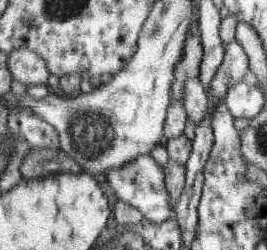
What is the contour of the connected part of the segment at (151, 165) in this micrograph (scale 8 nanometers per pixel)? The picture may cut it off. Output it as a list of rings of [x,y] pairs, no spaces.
[[[140,155],[136,161],[128,162],[119,168],[110,168],[106,177],[117,199],[138,210],[145,220],[162,223],[174,216],[170,209],[171,197],[166,189],[165,169],[154,161],[152,155]]]

